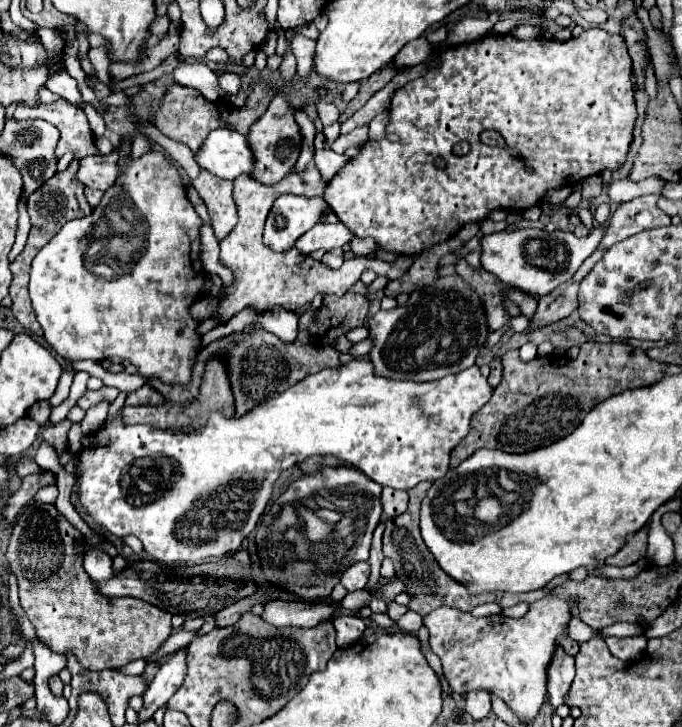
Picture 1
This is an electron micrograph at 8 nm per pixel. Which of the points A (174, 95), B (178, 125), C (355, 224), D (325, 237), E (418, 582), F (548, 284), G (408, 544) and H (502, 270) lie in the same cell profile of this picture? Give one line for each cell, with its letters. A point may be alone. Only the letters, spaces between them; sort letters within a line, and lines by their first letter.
A B
C
D
E G
F H

